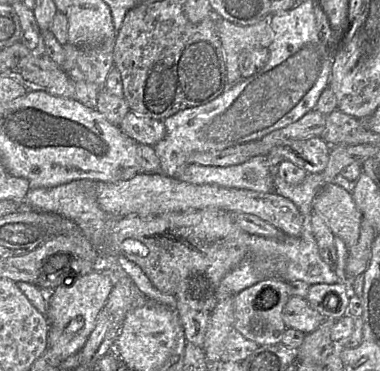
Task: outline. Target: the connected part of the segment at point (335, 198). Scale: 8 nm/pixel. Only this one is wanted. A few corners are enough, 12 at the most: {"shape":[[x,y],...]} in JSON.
{"shape":[[325,184],[312,200],[348,250],[356,244],[362,214],[350,192]]}

